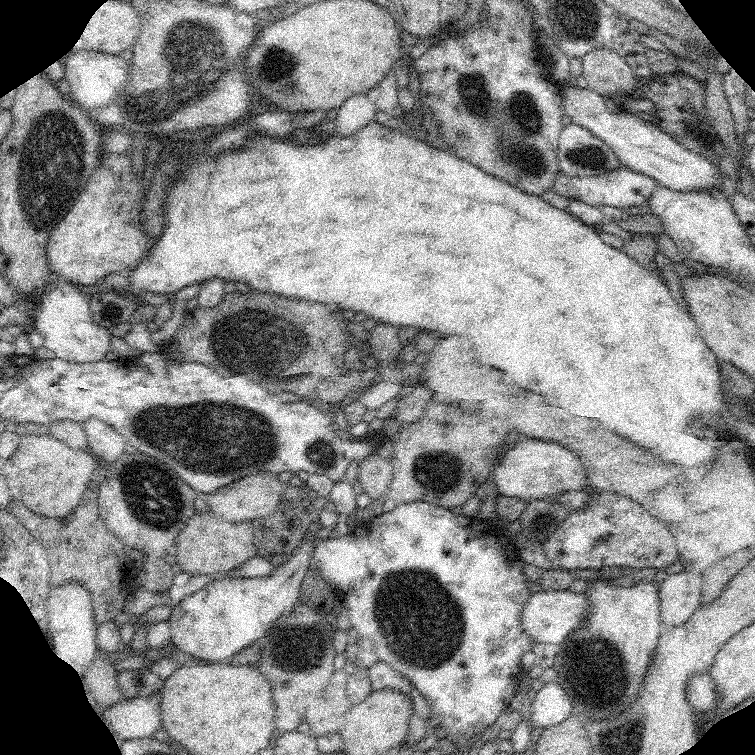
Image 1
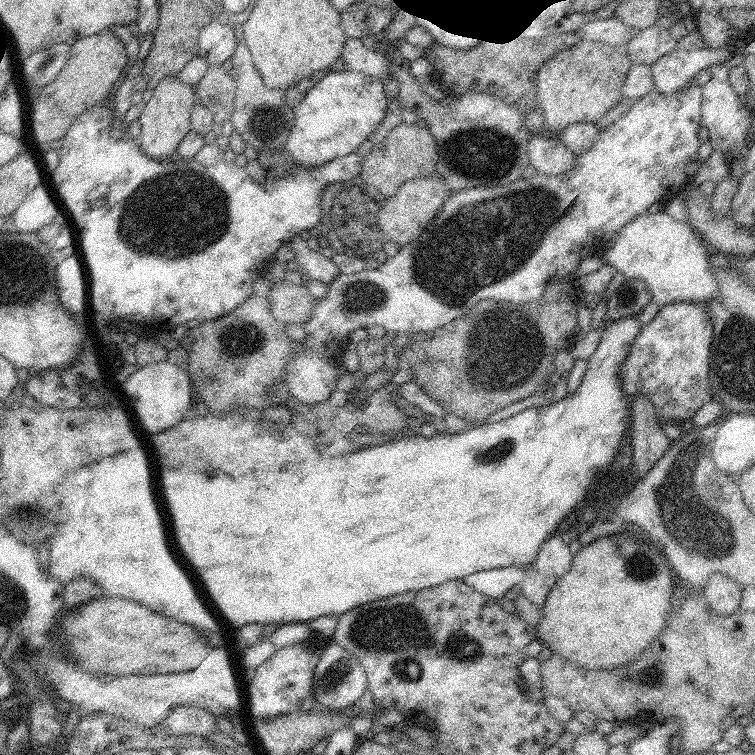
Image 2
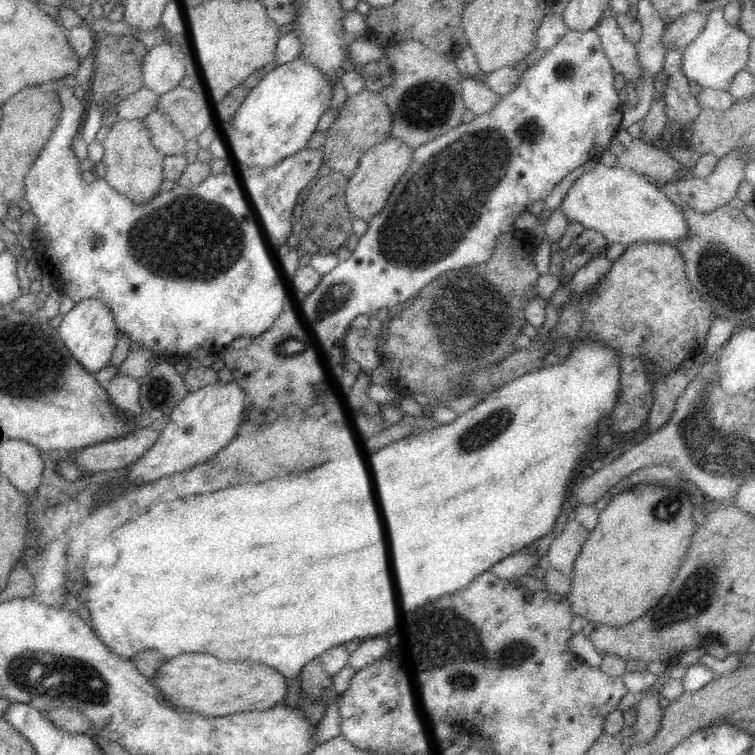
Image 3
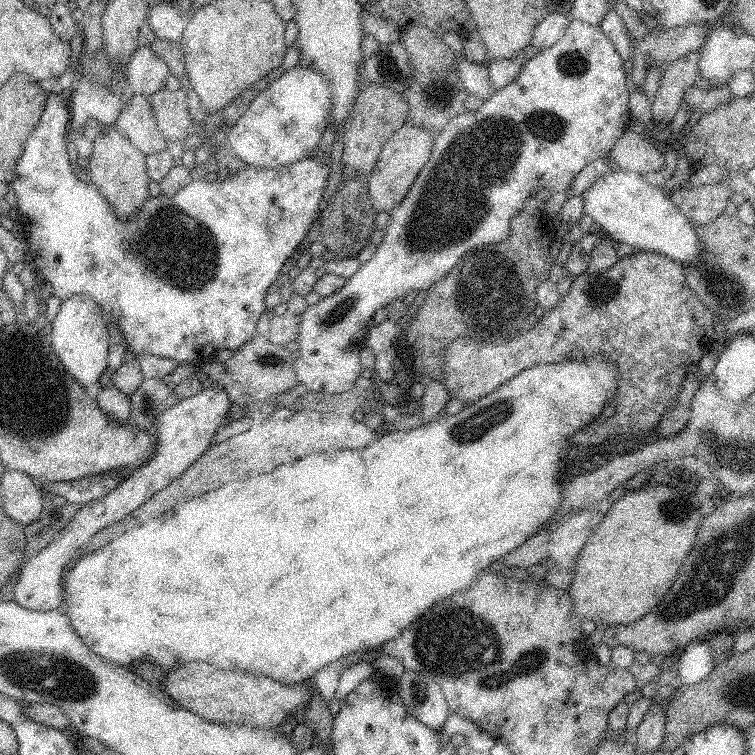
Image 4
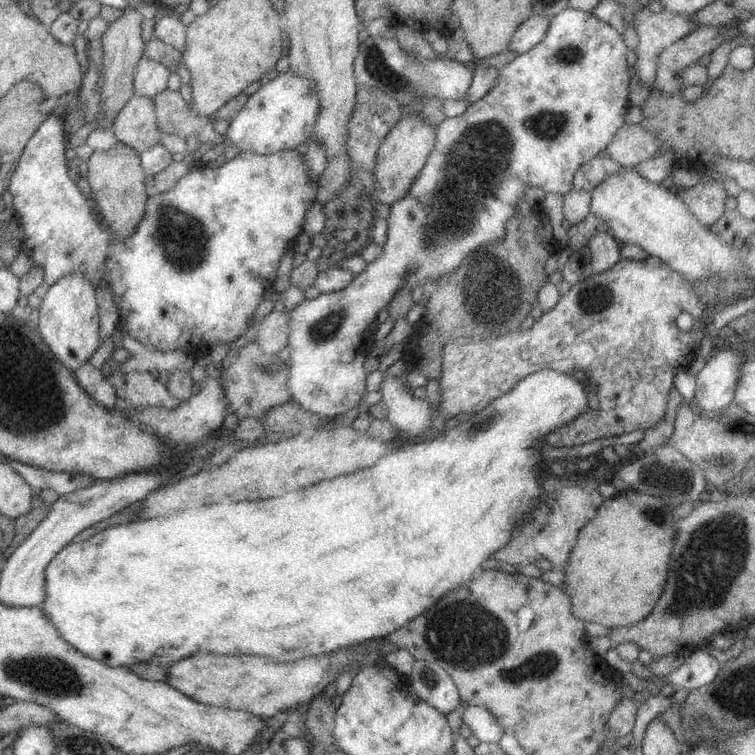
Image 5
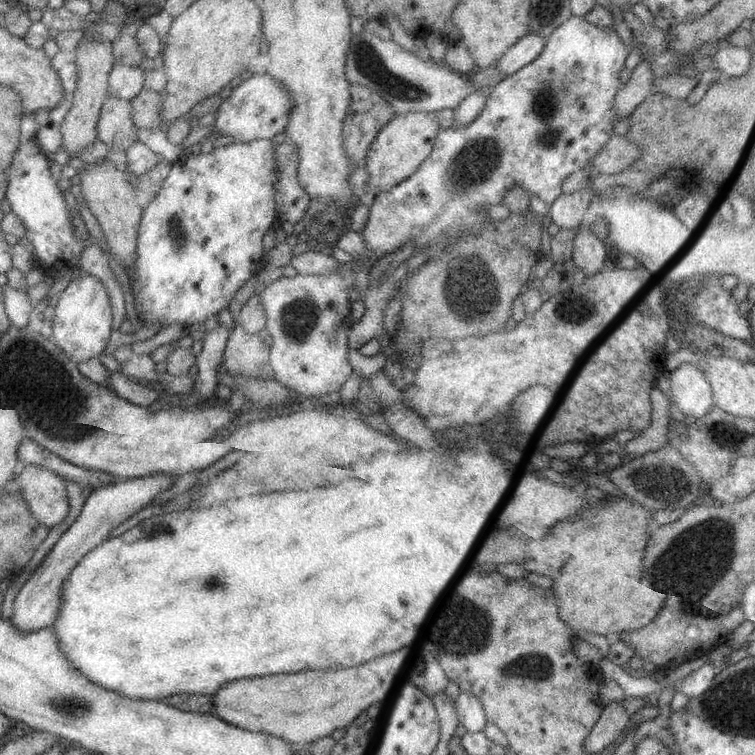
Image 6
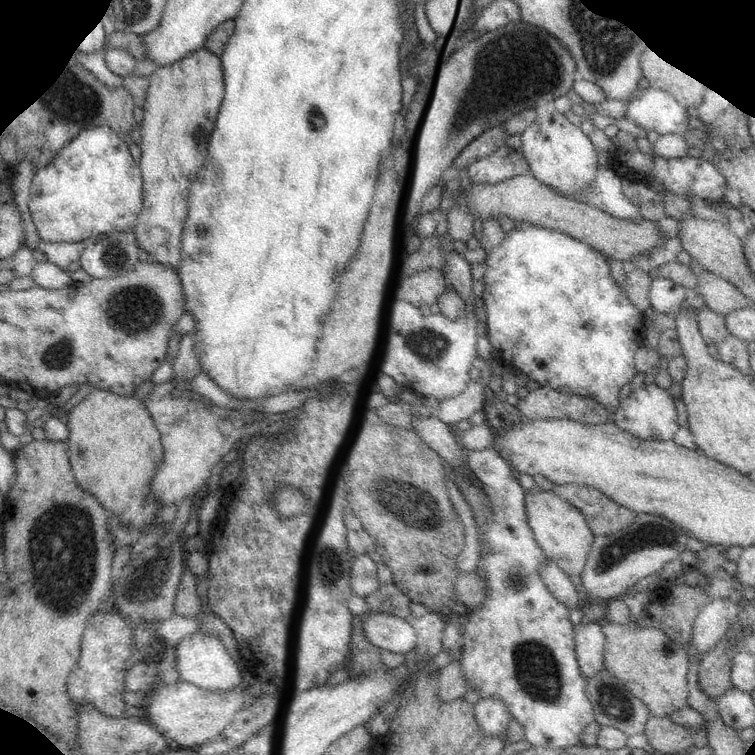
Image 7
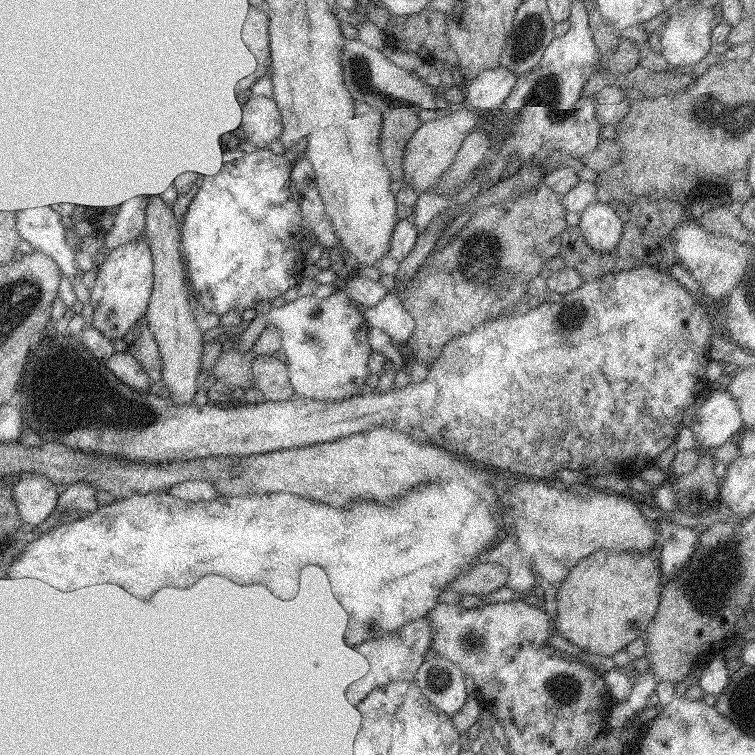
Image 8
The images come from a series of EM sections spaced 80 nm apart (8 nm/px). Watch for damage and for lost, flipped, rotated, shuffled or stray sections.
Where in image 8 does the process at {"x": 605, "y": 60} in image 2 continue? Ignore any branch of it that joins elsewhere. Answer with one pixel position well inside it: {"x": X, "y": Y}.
{"x": 479, "y": 25}

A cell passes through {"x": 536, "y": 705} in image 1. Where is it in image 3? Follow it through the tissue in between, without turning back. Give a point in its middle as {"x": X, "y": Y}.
{"x": 4, "y": 275}

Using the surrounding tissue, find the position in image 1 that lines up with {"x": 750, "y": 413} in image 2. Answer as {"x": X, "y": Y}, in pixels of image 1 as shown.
{"x": 75, "y": 104}

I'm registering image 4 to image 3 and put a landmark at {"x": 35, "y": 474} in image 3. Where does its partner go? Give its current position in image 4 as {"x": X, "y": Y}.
{"x": 32, "y": 501}

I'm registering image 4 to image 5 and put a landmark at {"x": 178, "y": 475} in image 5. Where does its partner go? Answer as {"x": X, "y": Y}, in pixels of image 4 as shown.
{"x": 185, "y": 465}

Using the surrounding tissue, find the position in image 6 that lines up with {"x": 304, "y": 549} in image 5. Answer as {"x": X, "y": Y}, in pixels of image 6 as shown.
{"x": 331, "y": 550}

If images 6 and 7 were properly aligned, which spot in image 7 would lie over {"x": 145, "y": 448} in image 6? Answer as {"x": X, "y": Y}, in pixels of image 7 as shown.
{"x": 433, "y": 121}

